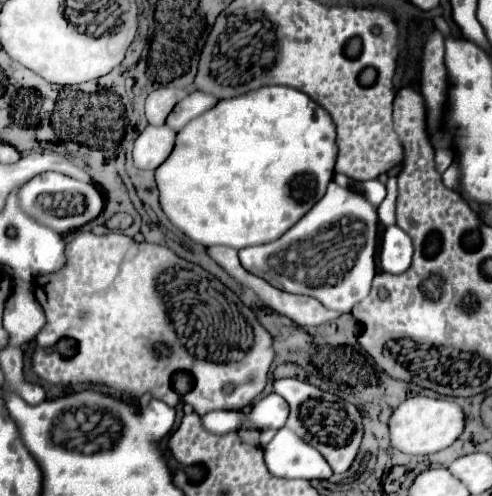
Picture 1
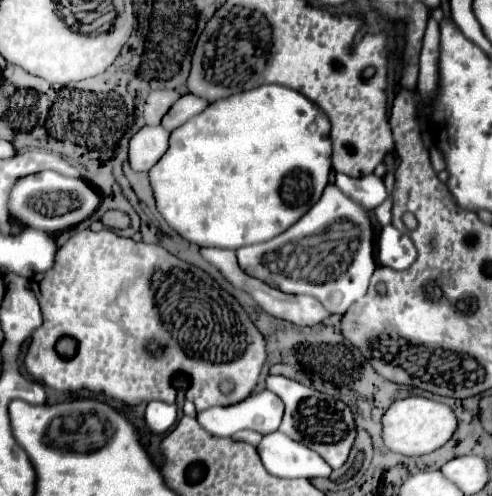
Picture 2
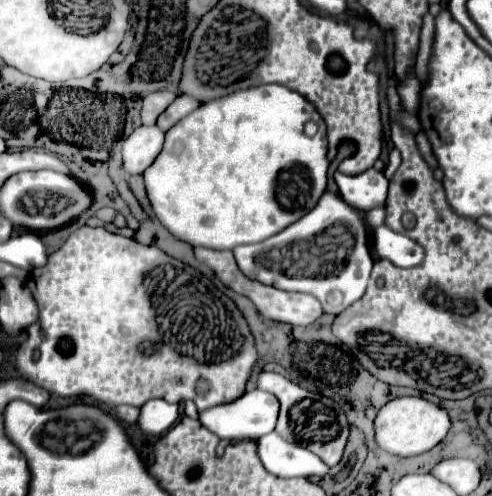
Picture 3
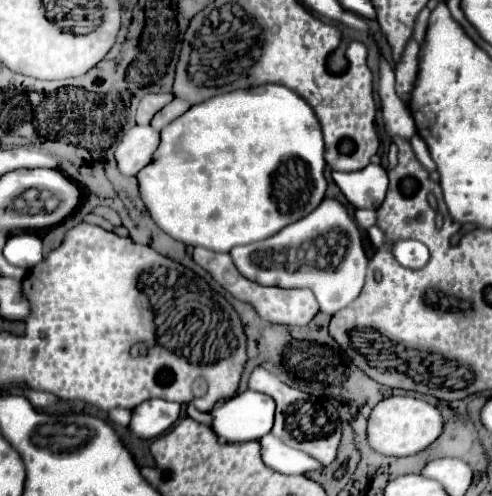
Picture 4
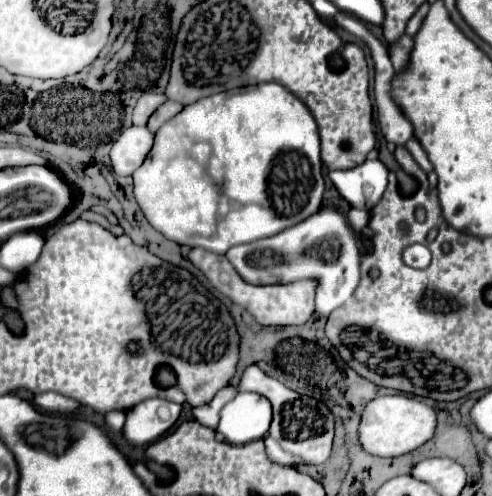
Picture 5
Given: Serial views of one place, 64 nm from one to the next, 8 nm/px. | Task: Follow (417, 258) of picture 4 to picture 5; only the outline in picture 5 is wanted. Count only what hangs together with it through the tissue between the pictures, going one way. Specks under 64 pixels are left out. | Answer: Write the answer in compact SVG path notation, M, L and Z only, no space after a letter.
M410 244L408 248L404 248L402 260L406 266L412 268L426 268L430 264L430 250L422 244Z

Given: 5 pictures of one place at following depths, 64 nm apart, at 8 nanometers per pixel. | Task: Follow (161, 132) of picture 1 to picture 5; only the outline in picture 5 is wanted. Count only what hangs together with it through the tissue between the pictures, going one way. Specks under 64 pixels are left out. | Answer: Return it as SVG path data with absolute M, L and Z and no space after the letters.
M130 126L128 130L124 130L120 138L112 144L110 152L114 172L118 176L130 176L146 160L152 144L154 134L148 132L146 126Z

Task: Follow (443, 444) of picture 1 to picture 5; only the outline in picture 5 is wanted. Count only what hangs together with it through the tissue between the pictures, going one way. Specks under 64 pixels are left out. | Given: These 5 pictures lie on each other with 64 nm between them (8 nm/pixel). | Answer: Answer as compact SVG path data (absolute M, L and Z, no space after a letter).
M380 396L372 400L360 422L360 444L374 456L402 456L426 444L436 430L436 412L432 406L410 396Z

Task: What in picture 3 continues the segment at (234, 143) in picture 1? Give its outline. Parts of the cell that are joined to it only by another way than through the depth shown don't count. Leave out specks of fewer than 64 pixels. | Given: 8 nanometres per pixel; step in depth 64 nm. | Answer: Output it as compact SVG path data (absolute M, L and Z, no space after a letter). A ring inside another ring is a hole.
M262 84L256 88L248 88L248 90L240 90L234 94L228 94L224 98L212 100L202 104L198 110L194 110L190 116L186 116L184 120L180 120L176 126L172 126L166 132L166 142L164 142L164 150L158 154L158 158L154 160L154 164L144 172L144 182L146 182L146 192L148 198L152 202L152 208L156 212L156 216L160 218L160 222L180 240L192 244L192 246L206 246L212 250L232 250L238 244L254 244L254 242L262 242L278 232L282 232L286 226L294 224L296 220L300 220L306 212L310 212L316 202L320 200L320 196L326 190L326 180L328 180L328 140L326 140L326 124L324 118L318 114L318 110L300 94L296 94L294 90L280 86L280 84ZM308 126L314 126L314 132L308 132Z

